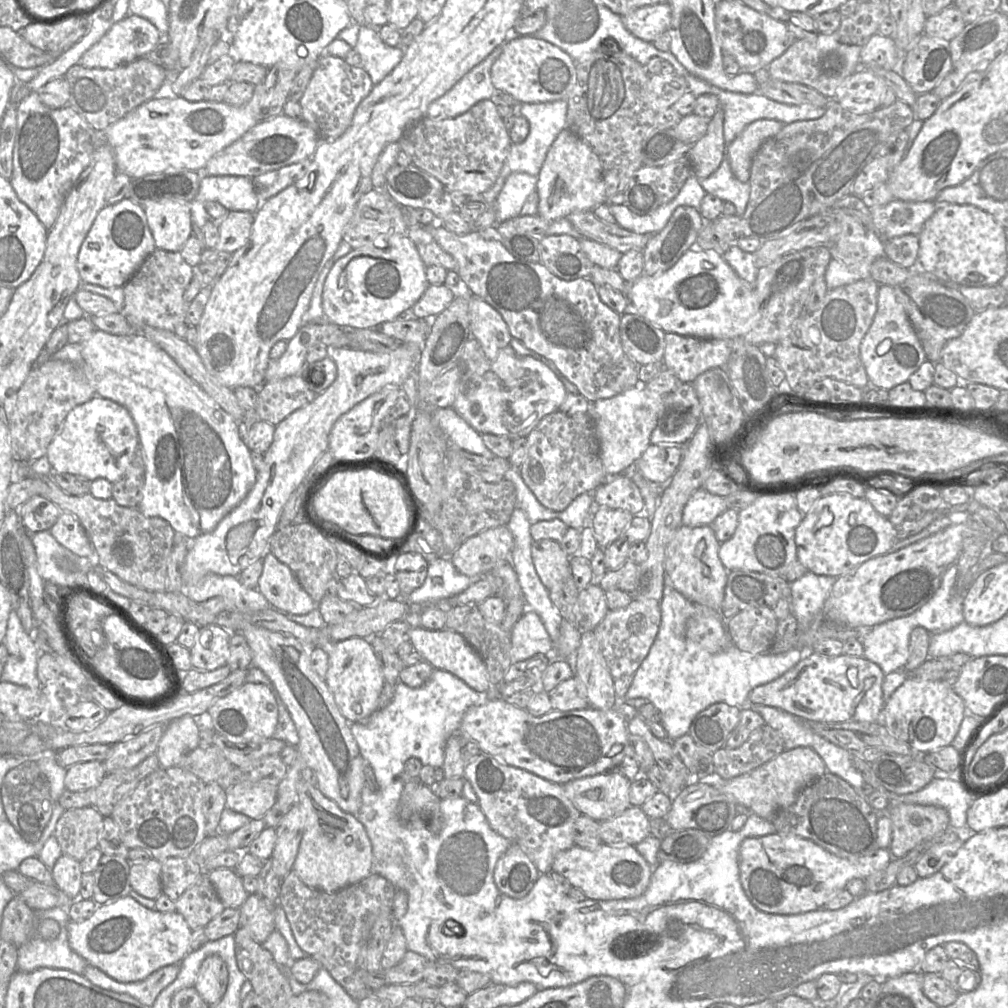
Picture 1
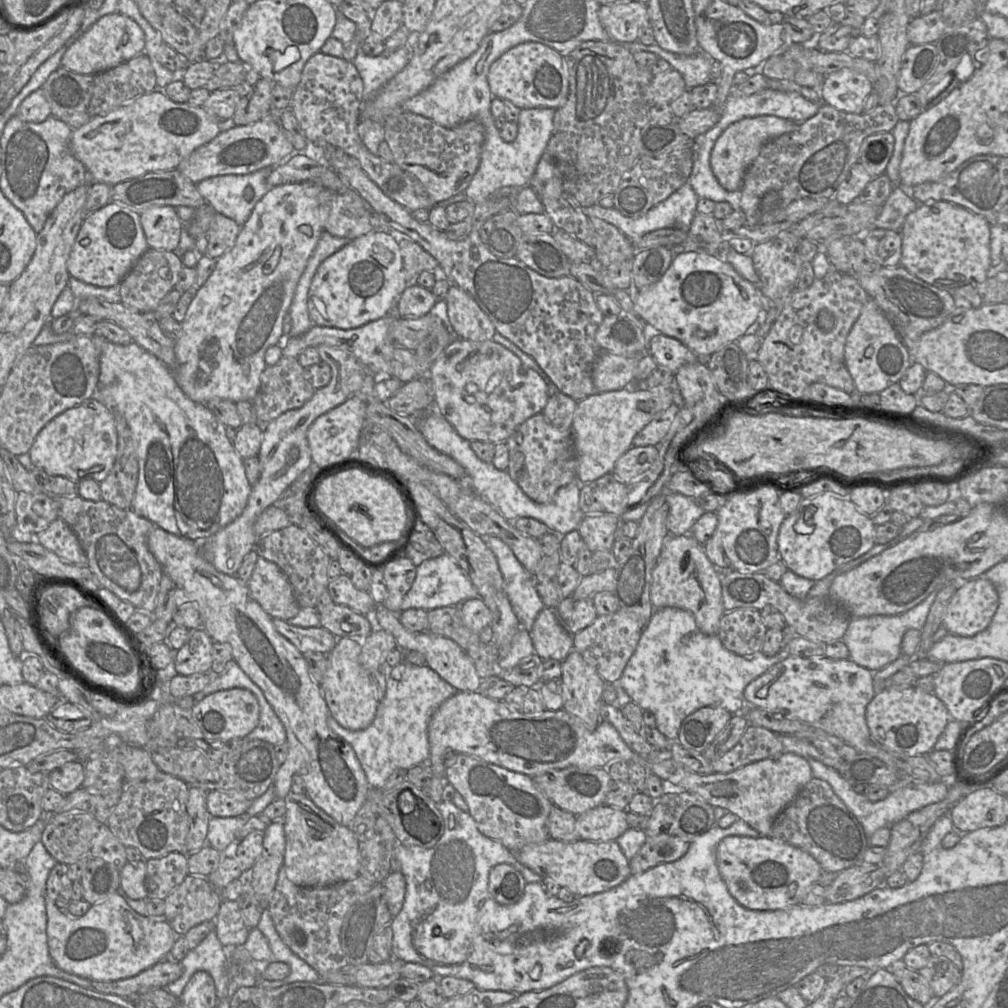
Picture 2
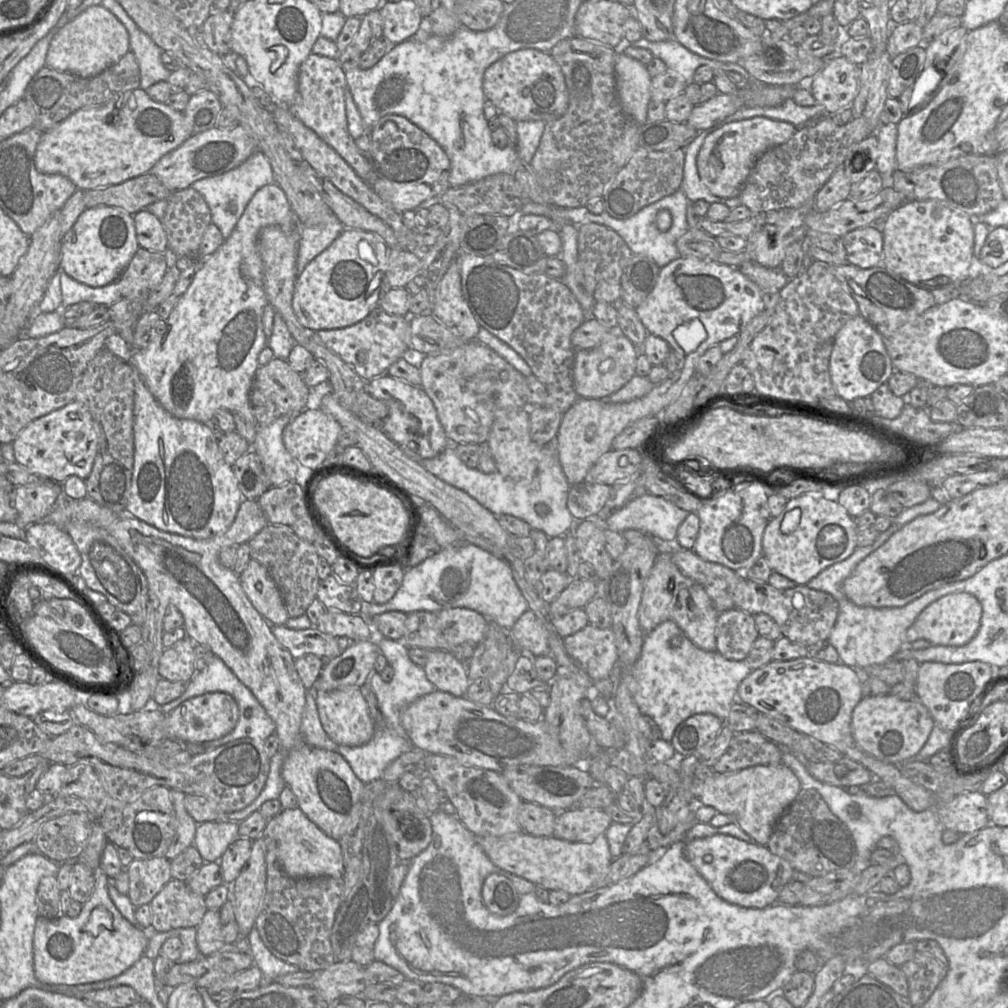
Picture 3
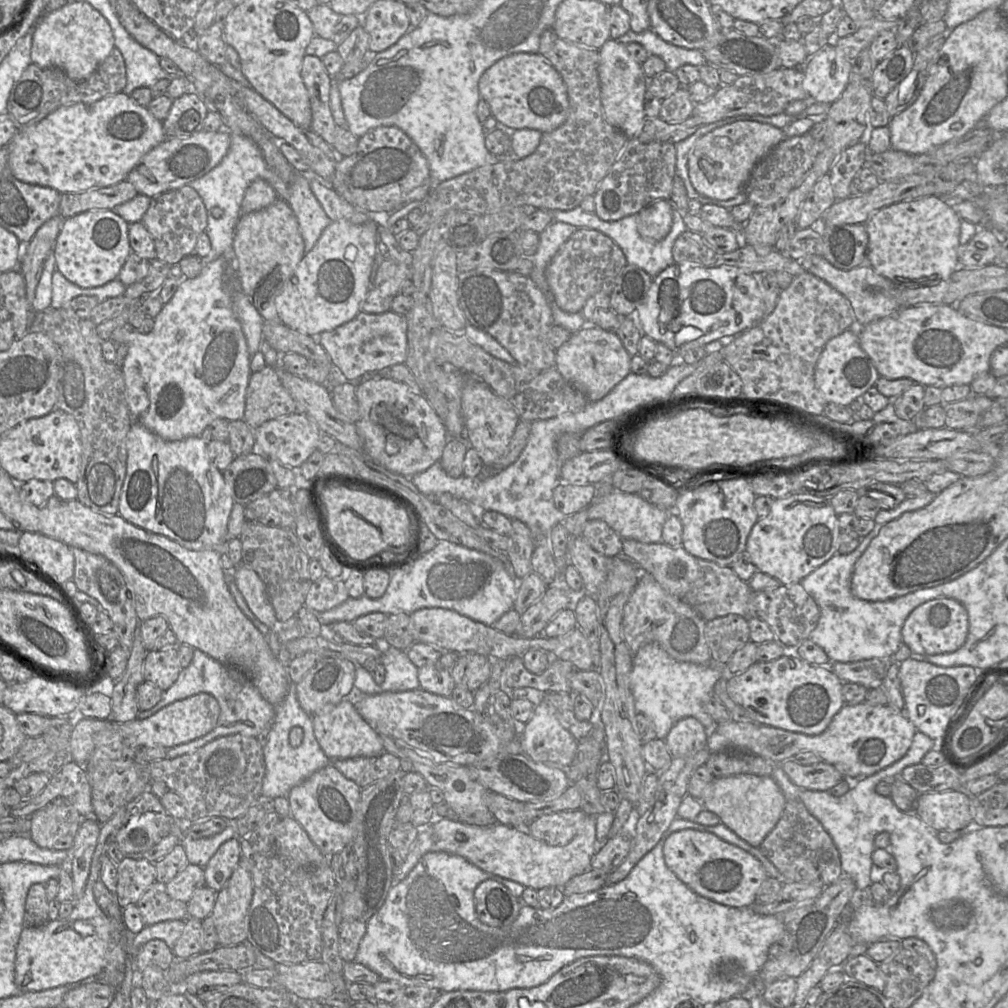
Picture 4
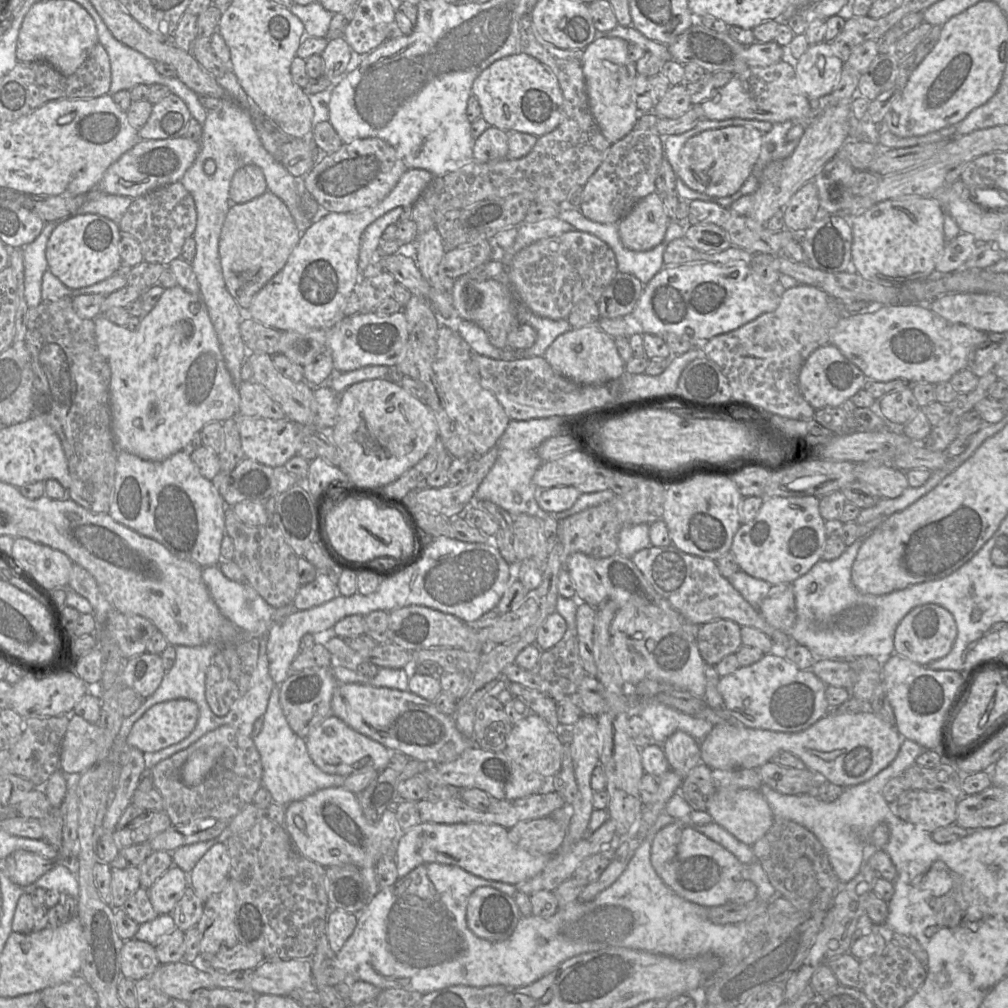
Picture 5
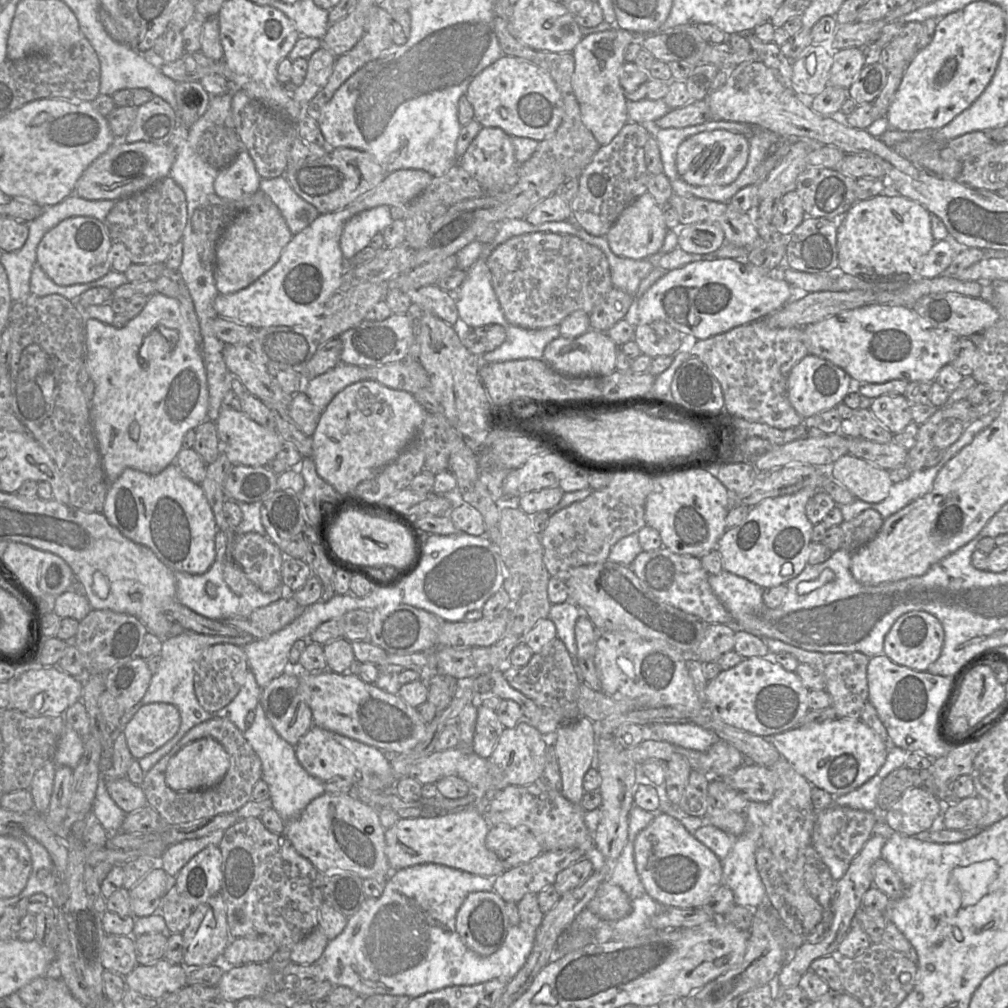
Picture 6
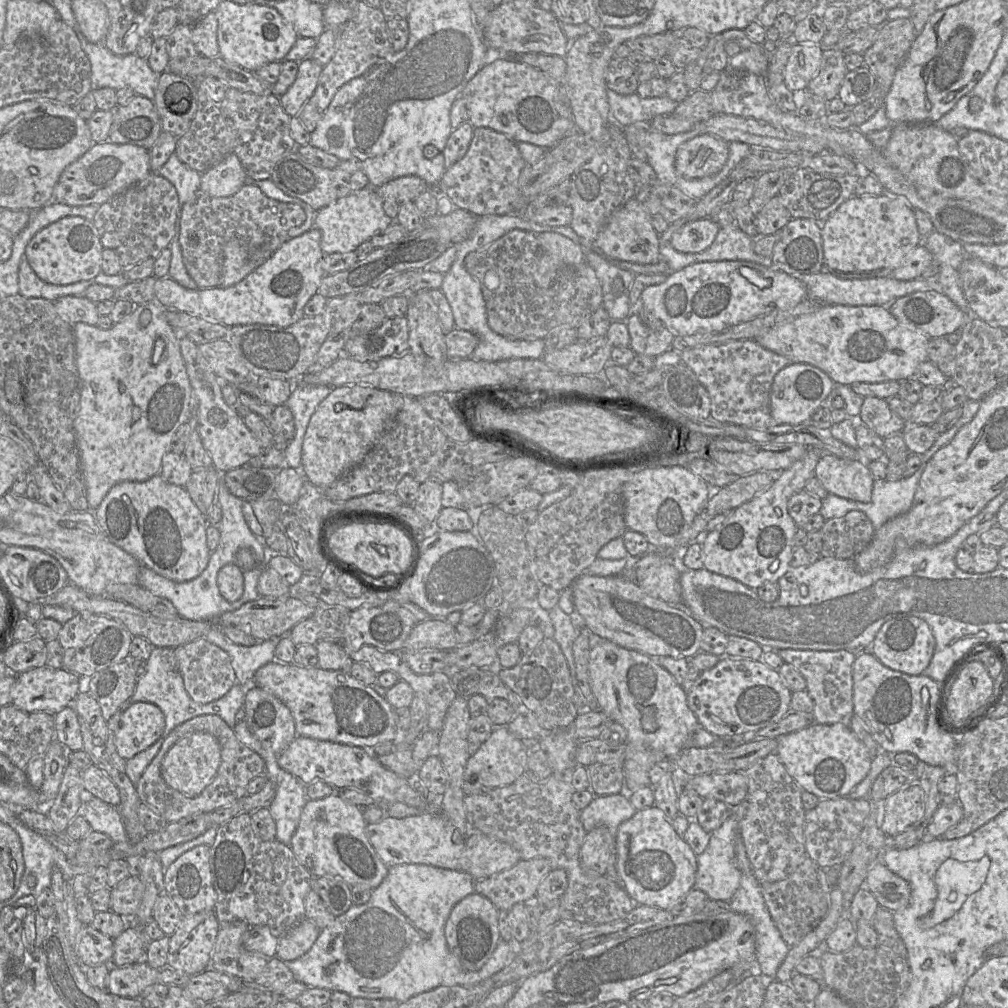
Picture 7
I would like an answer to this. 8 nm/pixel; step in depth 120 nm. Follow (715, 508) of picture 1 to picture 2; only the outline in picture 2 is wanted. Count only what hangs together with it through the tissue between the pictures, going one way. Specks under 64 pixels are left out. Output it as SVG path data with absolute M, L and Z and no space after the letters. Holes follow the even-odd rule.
M666 491L664 493L669 506L667 529L670 535L679 536L690 533L694 523L704 514L696 504L695 498Z

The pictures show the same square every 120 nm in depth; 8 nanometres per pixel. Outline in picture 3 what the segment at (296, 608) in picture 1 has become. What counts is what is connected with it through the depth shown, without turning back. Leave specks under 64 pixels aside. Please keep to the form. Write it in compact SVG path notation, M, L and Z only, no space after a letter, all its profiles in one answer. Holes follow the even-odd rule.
M251 559L239 579L253 607L270 625L286 623L289 615L281 593L263 565Z

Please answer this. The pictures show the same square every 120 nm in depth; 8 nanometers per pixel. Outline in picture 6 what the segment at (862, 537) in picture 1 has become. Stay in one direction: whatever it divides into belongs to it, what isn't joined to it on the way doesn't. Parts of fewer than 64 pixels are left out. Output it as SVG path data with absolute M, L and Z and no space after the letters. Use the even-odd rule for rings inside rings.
M805 487L793 494L766 498L759 504L751 507L746 518L738 526L726 529L718 541L715 549L720 552L723 570L746 578L761 588L786 584L797 577L808 564L814 527L806 516L805 508L807 501L818 491L823 490L815 487ZM785 563L792 564L794 569L792 574L781 574L781 567Z

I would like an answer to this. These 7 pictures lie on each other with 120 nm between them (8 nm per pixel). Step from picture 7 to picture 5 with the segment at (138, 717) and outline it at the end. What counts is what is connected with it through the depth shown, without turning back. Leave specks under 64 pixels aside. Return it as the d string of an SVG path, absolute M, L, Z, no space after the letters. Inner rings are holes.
M177 699L159 703L148 709L136 721L125 740L126 746L135 747L144 754L153 754L179 743L194 730L199 718L199 707L192 700Z

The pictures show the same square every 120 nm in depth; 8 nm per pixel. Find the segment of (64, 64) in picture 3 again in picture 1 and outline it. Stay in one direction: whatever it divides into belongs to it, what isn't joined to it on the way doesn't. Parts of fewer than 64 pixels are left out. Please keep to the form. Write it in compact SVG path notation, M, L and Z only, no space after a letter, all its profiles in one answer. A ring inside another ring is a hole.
M128 15L113 24L101 39L87 50L79 60L86 68L112 69L142 58L160 42L159 30L150 21L137 15Z

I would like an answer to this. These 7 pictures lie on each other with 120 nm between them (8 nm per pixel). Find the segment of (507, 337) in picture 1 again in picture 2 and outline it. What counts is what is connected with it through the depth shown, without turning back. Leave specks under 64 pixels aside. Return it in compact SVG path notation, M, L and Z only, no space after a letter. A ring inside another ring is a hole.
M452 284L444 298L444 324L456 338L474 342L492 340L496 329L471 295Z

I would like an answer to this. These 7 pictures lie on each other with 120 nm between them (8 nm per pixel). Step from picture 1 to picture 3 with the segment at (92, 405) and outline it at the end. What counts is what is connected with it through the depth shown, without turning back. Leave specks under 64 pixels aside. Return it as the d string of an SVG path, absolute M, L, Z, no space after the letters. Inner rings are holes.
M79 401L39 417L24 427L11 443L15 462L40 479L62 483L69 476L85 480L99 450L102 430L88 409Z

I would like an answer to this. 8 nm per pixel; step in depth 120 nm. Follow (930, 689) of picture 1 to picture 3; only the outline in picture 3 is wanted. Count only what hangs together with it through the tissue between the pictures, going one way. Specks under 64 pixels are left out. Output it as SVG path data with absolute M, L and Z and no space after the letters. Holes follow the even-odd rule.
M891 694L863 697L851 718L852 734L858 747L887 763L900 764L914 757L926 743L935 722L918 699L904 700Z

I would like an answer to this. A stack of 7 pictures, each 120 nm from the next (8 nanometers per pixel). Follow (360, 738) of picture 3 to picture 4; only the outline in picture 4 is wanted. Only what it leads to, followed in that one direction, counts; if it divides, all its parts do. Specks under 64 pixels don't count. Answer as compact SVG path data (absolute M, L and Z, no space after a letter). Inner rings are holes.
M344 699L313 716L313 729L318 744L331 761L356 757L375 759L386 752L380 735L360 715L351 699Z

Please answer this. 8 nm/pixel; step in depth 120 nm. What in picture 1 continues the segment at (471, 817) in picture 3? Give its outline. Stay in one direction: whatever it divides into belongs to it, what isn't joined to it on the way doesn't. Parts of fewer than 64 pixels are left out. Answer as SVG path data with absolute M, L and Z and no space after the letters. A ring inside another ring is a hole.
M486 753L465 764L462 778L470 783L490 827L518 845L539 873L551 873L556 854L574 846L575 822L581 813L565 794L563 785L506 765Z

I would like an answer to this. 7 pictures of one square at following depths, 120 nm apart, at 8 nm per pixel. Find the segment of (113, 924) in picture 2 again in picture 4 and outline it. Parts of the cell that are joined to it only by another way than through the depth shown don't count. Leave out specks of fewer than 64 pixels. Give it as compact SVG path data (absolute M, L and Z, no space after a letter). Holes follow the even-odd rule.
M126 806L121 807L101 825L92 856L90 875L82 896L75 900L74 909L66 919L48 921L37 927L24 927L16 948L15 984L23 992L41 991L79 982L98 975L107 962L107 950L112 938L112 922L98 905L94 885L100 880L101 862L123 823Z

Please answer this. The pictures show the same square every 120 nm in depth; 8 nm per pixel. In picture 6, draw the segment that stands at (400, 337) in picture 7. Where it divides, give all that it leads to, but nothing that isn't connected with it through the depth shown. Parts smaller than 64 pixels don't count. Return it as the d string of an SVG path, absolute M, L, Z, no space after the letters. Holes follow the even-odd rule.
M391 314L381 321L363 320L360 324L343 332L340 363L355 366L379 366L404 360L415 342L415 330L412 317L408 314Z

